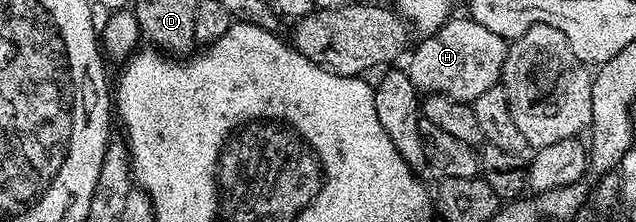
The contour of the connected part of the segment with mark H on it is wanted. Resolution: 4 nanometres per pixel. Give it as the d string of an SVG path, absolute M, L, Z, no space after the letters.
M471 16L453 17L439 30L421 37L411 51L412 59L406 63L410 80L417 91L429 94L449 94L458 102L473 103L482 92L498 85L500 69L508 51L508 42L502 36L482 28Z

